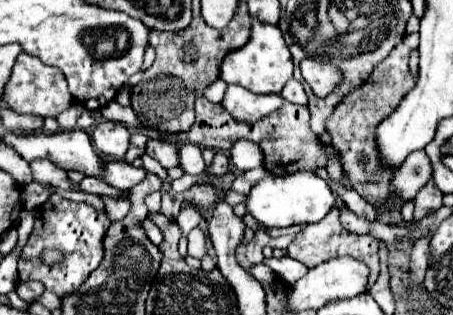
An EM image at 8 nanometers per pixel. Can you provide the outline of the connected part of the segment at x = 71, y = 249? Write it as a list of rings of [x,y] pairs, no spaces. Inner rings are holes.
[[[53,195],[45,205],[37,207],[33,215],[35,215],[35,227],[19,257],[19,279],[41,281],[47,291],[53,291],[59,297],[67,297],[69,293],[75,293],[79,285],[85,283],[85,277],[89,277],[89,273],[97,269],[97,265],[101,263],[101,257],[103,257],[101,241],[111,221],[103,211],[93,209],[87,203],[67,201],[59,195]],[[51,247],[61,249],[65,253],[65,261],[49,267],[49,265],[43,265],[37,257],[43,249],[51,249]]]

